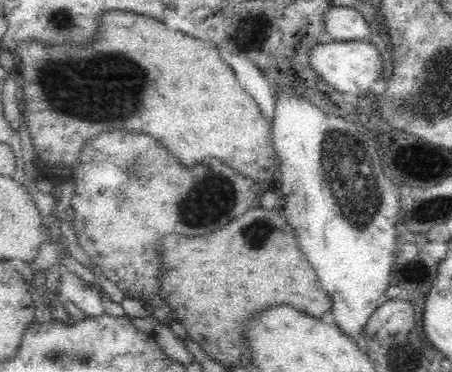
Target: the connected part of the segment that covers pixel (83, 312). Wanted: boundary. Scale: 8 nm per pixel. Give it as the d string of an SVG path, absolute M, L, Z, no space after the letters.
M63 271L59 287L61 298L73 303L78 310L77 316L98 318L107 314L98 292L90 289L86 281L80 280L70 271Z

